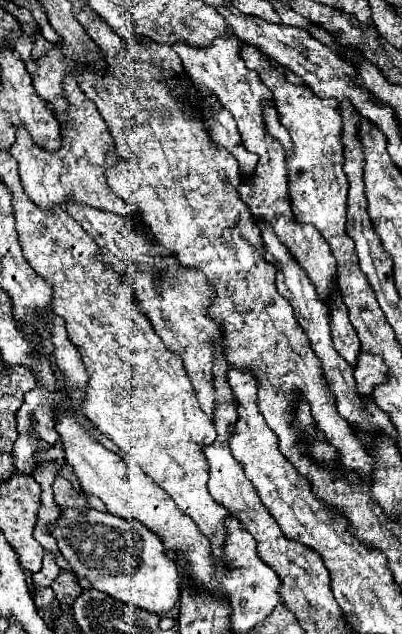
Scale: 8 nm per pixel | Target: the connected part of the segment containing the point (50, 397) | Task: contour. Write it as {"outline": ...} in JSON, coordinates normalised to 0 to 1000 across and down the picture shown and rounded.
{"outline":[[[82,610],[60,623],[60,636],[42,651],[42,680],[72,680],[72,667],[82,670],[82,680],[112,692],[112,699],[137,702],[152,689],[137,680],[132,667],[132,642],[157,629],[157,617],[102,617],[102,610]]]}

